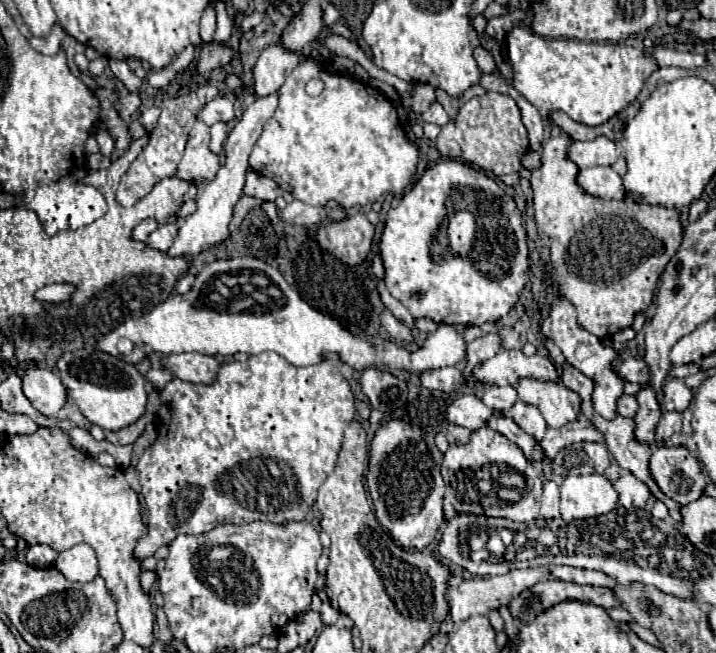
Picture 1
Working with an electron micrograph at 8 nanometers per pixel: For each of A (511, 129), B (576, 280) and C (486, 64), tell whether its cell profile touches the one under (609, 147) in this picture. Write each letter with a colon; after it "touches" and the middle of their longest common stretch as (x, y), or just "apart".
A: apart
B: touches (570, 158)
C: apart

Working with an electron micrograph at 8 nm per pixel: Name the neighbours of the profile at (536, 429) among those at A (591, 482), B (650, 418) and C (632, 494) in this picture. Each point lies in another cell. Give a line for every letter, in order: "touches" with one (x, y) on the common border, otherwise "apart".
A: apart
B: apart
C: apart

